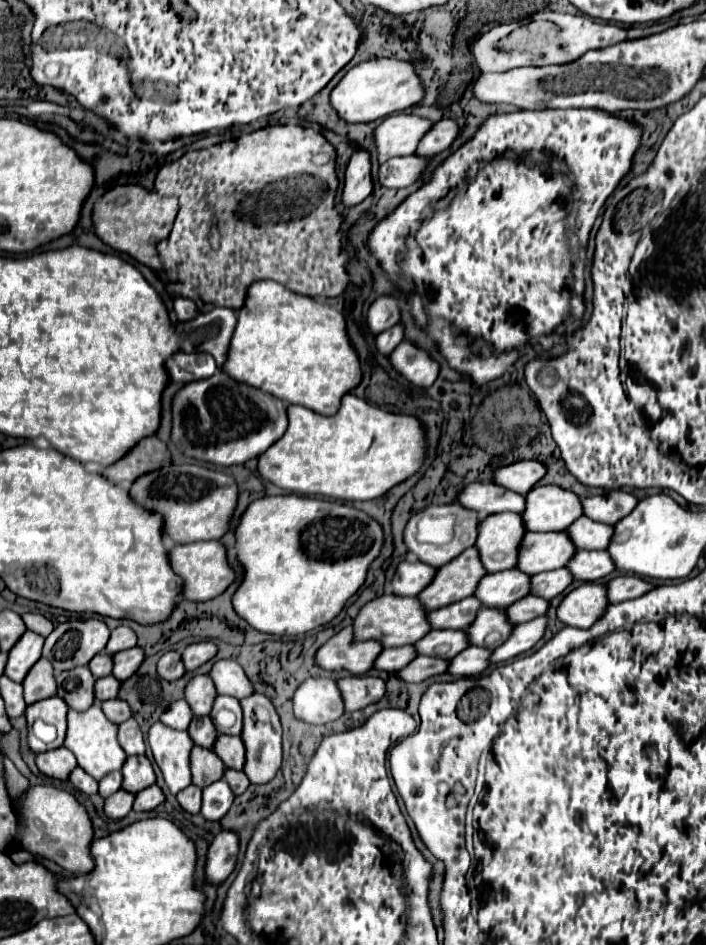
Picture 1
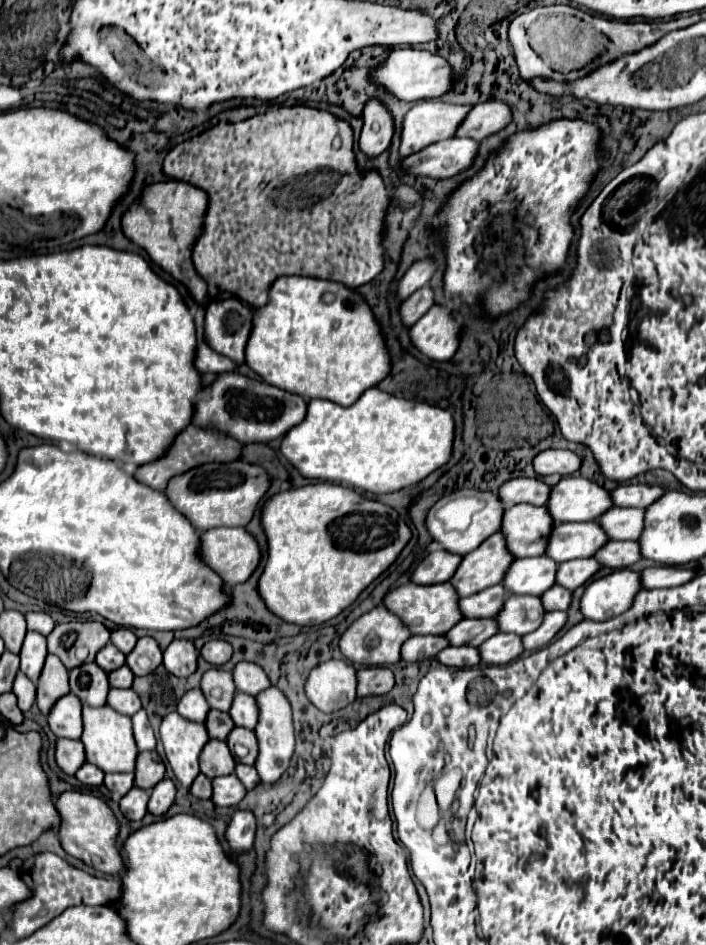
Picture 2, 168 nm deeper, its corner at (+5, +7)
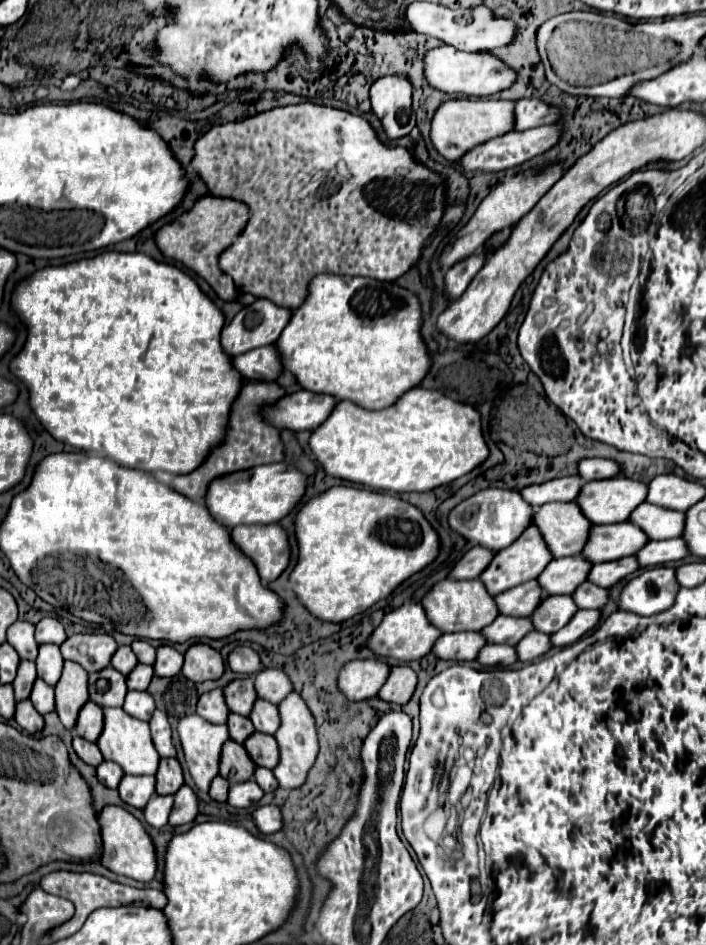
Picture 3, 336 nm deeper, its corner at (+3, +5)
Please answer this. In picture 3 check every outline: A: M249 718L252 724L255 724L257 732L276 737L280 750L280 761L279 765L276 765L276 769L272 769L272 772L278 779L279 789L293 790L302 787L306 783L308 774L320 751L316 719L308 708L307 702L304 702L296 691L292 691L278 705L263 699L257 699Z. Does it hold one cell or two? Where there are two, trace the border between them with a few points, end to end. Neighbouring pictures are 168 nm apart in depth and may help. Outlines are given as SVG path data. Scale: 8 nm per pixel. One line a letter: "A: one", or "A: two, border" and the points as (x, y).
A: two, border (278, 705), (280, 725), (275, 734)

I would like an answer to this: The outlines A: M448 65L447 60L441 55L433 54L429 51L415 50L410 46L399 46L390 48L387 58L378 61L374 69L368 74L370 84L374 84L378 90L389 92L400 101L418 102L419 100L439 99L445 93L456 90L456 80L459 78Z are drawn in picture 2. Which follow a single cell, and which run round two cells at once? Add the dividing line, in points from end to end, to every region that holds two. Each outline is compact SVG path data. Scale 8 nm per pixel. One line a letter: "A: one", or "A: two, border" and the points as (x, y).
A: one

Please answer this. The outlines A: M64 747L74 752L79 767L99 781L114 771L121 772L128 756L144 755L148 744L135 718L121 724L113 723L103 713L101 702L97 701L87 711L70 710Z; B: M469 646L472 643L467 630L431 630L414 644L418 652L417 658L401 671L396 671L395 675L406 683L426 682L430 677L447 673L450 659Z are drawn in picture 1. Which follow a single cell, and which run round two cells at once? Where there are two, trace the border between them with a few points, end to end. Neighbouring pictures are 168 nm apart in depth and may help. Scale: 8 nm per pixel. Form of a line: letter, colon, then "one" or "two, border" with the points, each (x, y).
A: two, border (119, 724), (117, 740), (128, 755)
B: two, border (418, 655), (439, 656), (449, 660)

